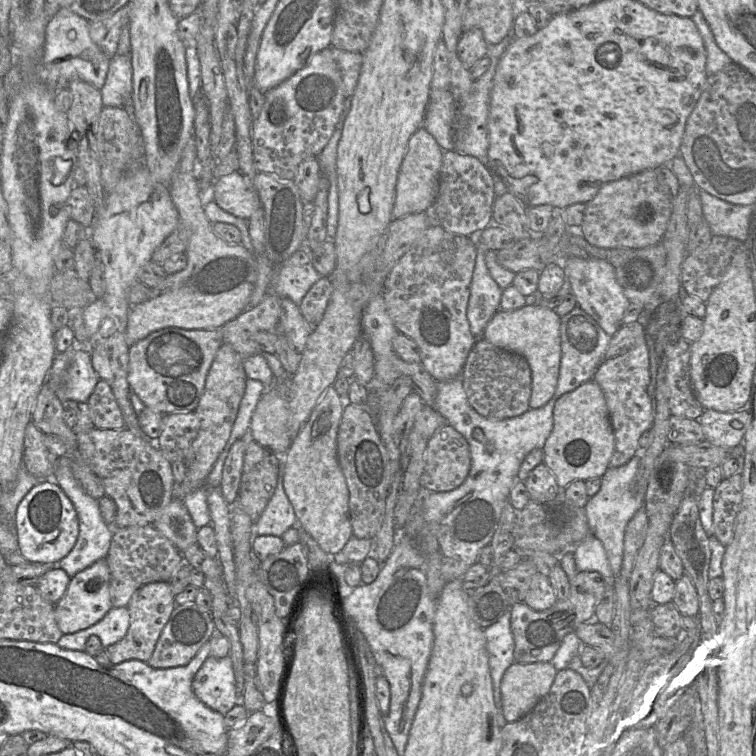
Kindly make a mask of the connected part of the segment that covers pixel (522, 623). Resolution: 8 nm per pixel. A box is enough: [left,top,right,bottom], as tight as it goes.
[510,571,607,664]

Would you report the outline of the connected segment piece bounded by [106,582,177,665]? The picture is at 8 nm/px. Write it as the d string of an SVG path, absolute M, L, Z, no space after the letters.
M152 582L137 589L128 605L129 628L123 639L106 648L112 665L128 660L140 660L148 663L160 634L168 622L174 608L177 606L175 596L169 582Z

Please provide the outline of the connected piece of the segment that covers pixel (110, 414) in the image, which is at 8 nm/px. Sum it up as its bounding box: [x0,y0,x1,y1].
[87,379,125,429]

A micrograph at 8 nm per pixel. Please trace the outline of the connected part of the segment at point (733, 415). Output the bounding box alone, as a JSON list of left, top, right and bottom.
[698,409,752,449]

